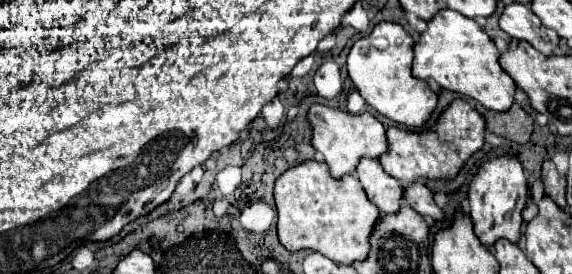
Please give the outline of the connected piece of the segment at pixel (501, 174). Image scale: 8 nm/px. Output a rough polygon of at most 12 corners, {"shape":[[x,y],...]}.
{"shape":[[518,158],[482,164],[470,216],[482,246],[518,244],[528,198]]}

